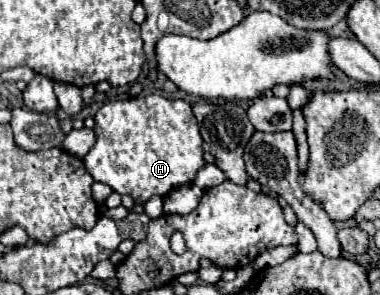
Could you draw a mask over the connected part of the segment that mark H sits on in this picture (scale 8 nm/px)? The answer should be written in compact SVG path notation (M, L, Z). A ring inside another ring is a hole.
M160 94L136 96L128 100L106 102L94 116L96 144L84 156L84 166L96 182L112 186L118 194L128 194L136 202L148 202L152 196L164 198L170 190L188 184L196 178L196 172L204 166L200 126L194 118L192 106L184 100L170 100Z

